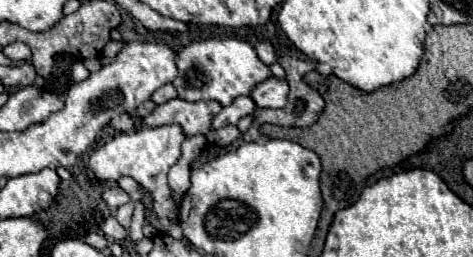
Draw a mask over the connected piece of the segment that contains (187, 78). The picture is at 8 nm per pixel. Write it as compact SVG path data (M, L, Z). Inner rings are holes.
M211 38L203 42L193 42L179 52L179 76L173 80L179 98L197 100L217 100L229 106L239 96L249 96L257 84L271 78L271 70L263 64L255 48L239 38Z

